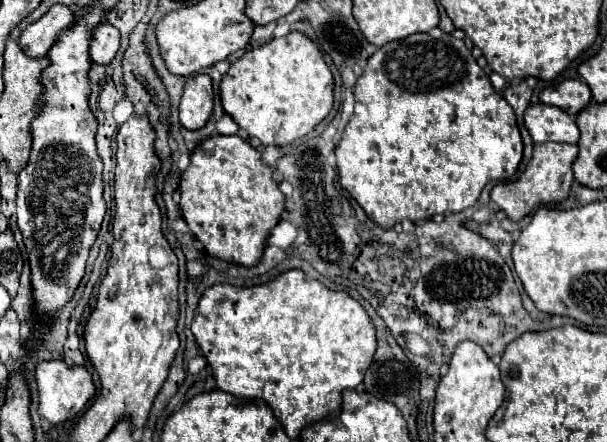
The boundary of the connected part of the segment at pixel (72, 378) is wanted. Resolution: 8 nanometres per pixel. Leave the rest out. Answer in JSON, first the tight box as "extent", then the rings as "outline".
{"extent":[35,360,95,424],"outline":[[[65,360],[39,362],[35,370],[35,380],[39,386],[39,414],[51,424],[73,420],[95,394],[93,376],[83,366],[69,366]]]}

